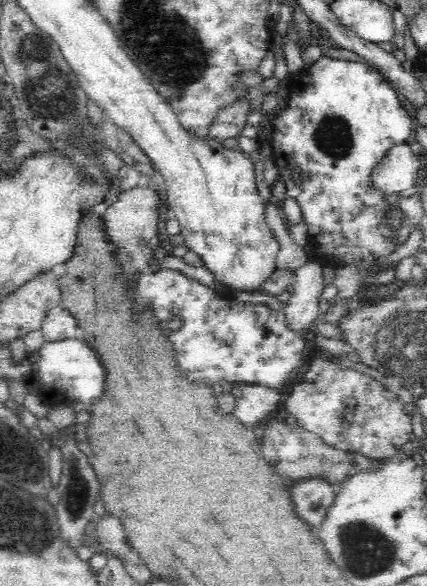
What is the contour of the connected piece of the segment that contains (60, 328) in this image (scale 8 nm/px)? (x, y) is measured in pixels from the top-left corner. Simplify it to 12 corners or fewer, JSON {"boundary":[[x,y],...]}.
{"boundary":[[64,306],[50,309],[45,342],[80,337],[81,325]]}

